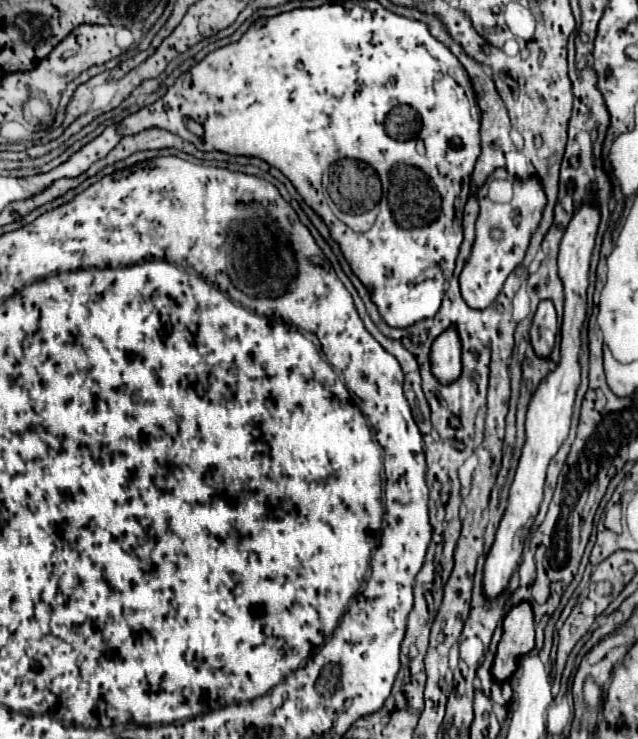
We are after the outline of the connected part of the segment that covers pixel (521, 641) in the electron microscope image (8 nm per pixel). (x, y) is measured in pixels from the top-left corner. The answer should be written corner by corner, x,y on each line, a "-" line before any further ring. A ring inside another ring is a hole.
528,602
514,606
504,618
504,632
498,644
492,676
498,684
512,678
518,662
534,648
534,616

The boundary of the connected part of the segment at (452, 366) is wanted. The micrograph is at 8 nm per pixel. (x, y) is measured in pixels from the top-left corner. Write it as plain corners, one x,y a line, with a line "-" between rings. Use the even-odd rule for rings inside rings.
450,326
444,330
430,348
430,364
432,374
440,384
452,384
462,374
462,344
458,330

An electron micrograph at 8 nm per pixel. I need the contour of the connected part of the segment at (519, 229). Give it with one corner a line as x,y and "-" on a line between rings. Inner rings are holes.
498,168
498,170
494,170
494,174
488,180
494,180
494,178
512,180
514,182
514,198
506,204
496,204
486,196
486,184
482,188
472,190
472,196
480,204
480,214
476,220
476,240
474,240
470,258
466,260
464,270
460,274
460,292
462,292
464,302
476,310
484,310
496,300
508,274
524,260
526,248
530,244
530,236
538,228
540,218
542,218
542,210
546,204
546,196
540,188
540,182
534,176
528,180
516,180
504,168
-
494,226
498,226
504,232
504,238
500,242
490,238
490,230

